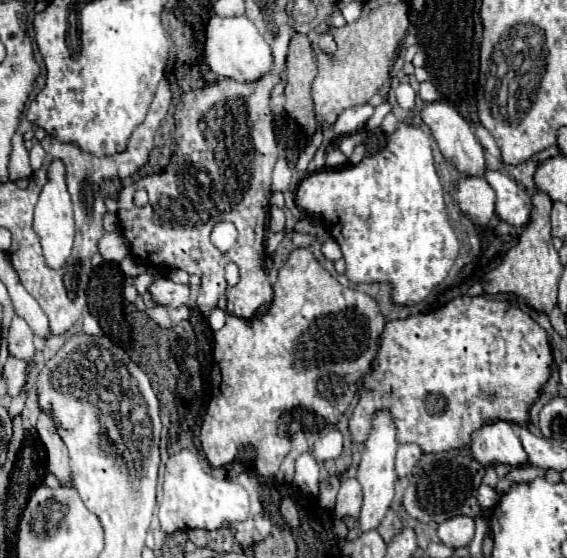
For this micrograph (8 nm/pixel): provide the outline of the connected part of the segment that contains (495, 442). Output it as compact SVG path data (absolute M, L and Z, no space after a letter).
M487 421L483 427L473 431L471 453L483 467L487 467L489 463L527 463L519 435L517 431L513 431L513 425L509 421Z

